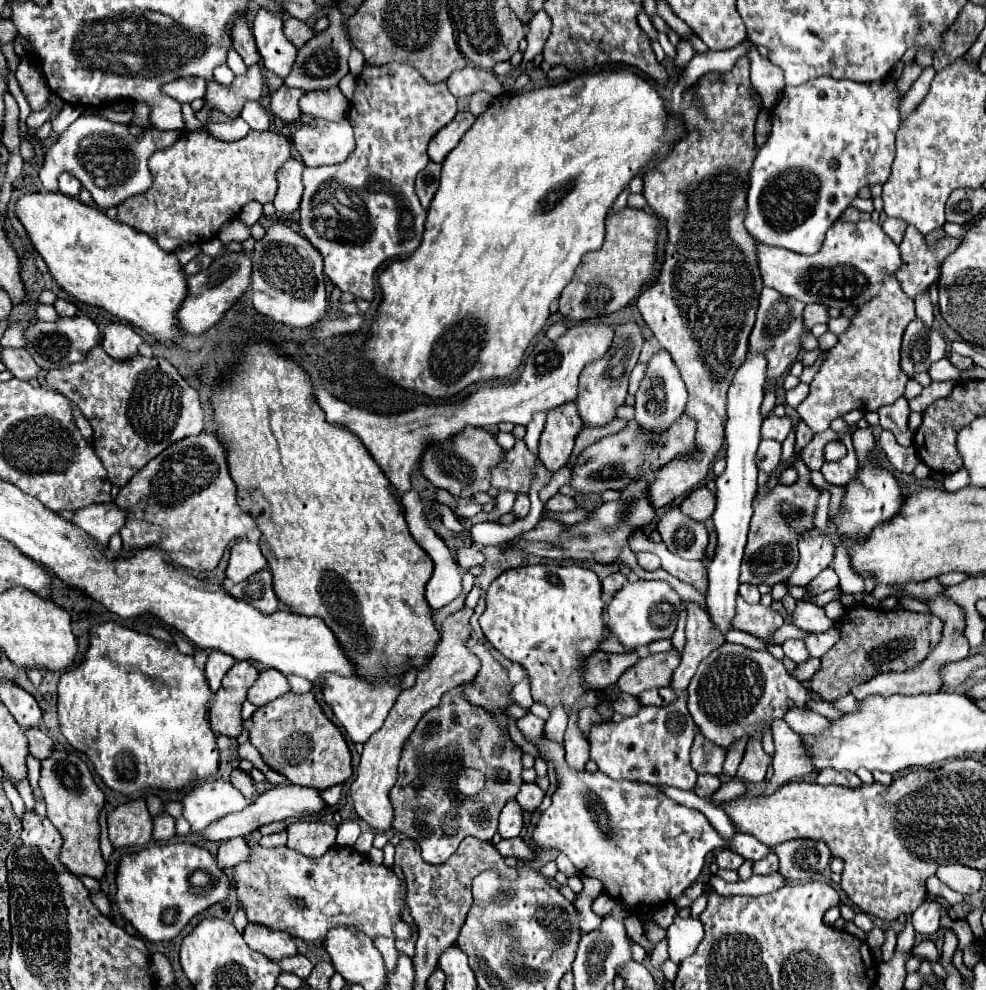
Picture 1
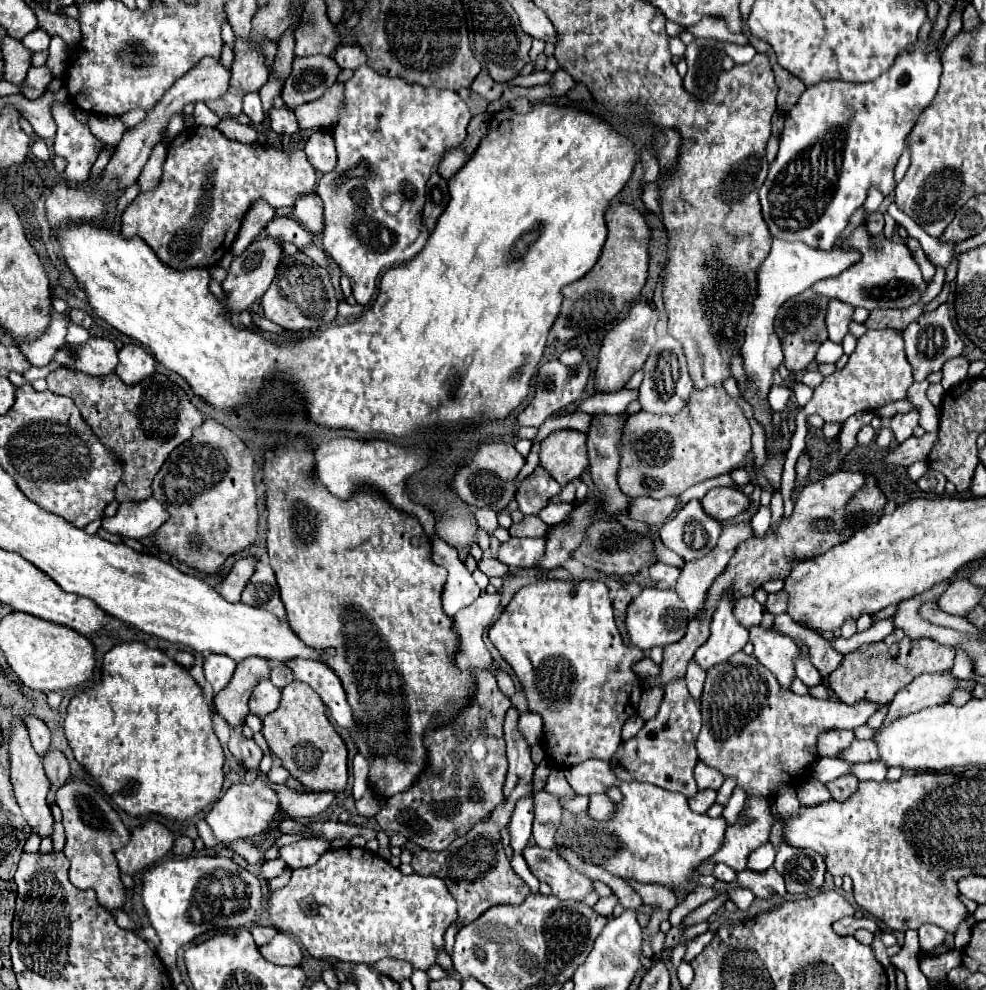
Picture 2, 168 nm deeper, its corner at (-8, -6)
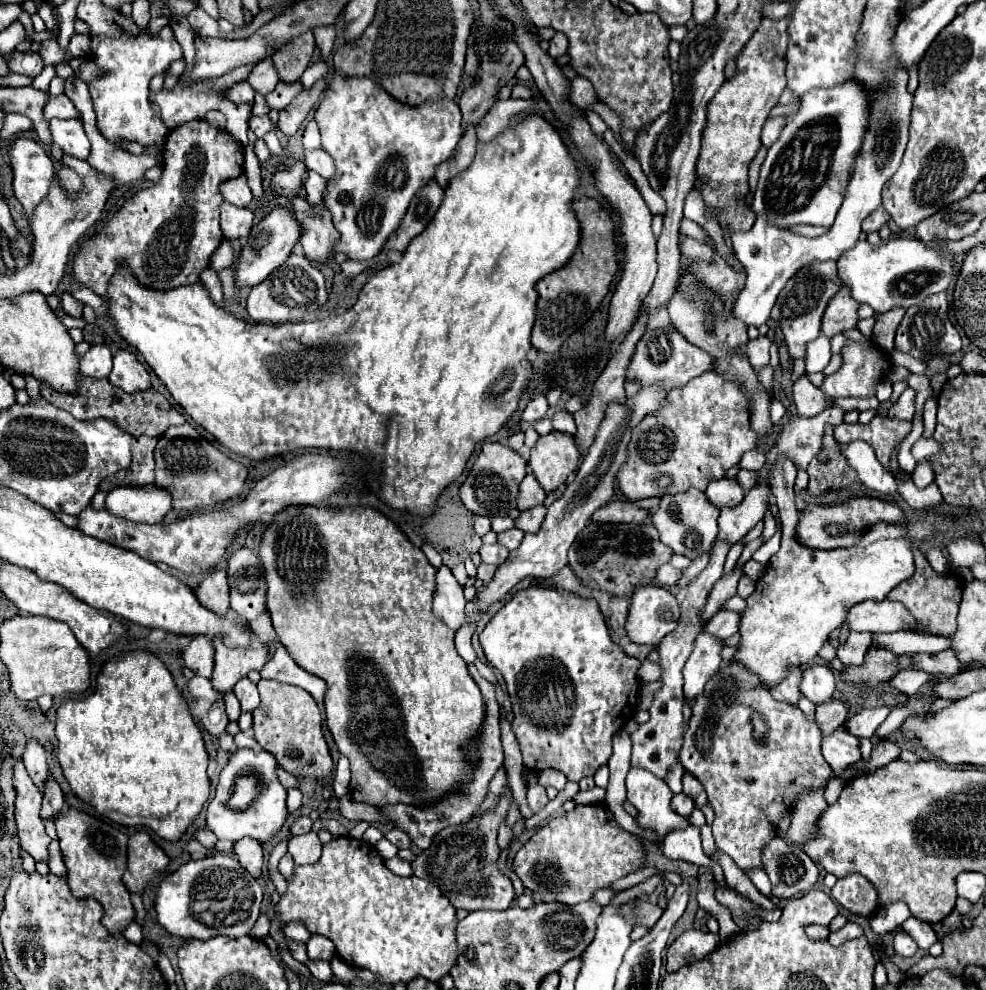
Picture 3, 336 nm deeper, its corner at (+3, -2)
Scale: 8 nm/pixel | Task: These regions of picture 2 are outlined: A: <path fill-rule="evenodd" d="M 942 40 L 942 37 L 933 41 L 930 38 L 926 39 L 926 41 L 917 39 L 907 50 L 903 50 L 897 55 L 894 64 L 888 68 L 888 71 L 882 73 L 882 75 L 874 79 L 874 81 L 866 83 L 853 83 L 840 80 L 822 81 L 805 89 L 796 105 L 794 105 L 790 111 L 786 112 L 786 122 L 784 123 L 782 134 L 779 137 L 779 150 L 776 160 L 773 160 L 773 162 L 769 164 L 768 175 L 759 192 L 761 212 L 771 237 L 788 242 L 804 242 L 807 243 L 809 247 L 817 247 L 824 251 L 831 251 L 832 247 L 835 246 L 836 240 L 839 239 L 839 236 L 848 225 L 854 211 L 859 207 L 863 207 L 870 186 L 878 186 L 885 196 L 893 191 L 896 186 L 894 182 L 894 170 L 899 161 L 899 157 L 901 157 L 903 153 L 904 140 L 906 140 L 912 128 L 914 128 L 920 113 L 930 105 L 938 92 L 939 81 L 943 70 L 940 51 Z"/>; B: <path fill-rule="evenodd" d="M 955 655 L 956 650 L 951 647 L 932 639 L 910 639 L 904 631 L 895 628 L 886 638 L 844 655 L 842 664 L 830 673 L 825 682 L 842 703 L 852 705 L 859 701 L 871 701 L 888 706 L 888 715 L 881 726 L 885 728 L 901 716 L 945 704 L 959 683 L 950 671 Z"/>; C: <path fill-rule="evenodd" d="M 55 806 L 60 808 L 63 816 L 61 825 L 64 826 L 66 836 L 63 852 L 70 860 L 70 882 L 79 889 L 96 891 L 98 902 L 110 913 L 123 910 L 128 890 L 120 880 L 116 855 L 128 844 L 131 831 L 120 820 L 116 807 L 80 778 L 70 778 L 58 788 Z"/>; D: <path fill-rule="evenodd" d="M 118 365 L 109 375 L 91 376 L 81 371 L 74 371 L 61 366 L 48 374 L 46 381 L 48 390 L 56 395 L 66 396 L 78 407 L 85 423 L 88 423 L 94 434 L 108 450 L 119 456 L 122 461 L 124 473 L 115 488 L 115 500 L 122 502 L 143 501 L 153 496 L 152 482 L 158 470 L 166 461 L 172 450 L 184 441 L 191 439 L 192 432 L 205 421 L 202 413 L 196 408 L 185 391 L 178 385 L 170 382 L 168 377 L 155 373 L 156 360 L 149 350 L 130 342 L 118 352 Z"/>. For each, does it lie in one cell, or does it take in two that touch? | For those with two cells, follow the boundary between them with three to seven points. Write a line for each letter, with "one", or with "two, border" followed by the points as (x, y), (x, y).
A: one
B: two, border (950, 672), (919, 674), (904, 686), (886, 705)
C: one
D: two, border (114, 373), (128, 384), (134, 384), (155, 374)

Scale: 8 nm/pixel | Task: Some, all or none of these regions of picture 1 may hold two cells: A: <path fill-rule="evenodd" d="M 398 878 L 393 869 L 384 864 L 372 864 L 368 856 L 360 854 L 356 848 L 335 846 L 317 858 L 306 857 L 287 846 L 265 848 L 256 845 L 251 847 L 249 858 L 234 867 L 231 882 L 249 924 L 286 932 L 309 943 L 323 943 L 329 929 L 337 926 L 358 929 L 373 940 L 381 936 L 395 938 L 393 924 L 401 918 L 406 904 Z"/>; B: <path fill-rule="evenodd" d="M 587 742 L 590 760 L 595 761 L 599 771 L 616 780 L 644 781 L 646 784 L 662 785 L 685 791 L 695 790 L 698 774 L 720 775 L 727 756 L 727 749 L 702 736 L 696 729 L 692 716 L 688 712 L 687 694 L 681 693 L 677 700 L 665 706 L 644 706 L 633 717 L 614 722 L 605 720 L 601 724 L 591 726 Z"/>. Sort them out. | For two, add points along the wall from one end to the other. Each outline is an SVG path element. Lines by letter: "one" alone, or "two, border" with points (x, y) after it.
A: one
B: two, border (697, 730), (692, 740), (689, 757), (691, 766), (699, 773)

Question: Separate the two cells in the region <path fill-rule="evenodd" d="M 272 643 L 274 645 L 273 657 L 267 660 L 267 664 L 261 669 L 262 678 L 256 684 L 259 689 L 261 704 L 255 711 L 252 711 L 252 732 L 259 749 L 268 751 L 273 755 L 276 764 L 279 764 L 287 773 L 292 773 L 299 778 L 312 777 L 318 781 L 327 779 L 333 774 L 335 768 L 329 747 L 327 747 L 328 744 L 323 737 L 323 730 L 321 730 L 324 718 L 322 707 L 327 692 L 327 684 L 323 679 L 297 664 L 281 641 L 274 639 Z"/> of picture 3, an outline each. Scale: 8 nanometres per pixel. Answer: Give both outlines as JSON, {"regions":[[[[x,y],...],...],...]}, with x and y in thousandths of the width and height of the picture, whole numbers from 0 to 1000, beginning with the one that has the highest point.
{"regions":[[[[278,645],[276,649],[278,661],[265,676],[266,686],[284,688],[284,690],[305,694],[317,703],[323,713],[328,714],[332,699],[332,691],[329,687],[301,671],[285,647]]],[[[266,685],[260,692],[265,711],[256,718],[256,739],[263,757],[272,759],[280,772],[303,786],[316,785],[325,789],[335,785],[340,773],[326,737],[329,725],[327,714],[305,694]]]]}

